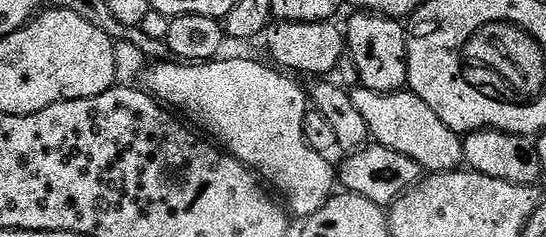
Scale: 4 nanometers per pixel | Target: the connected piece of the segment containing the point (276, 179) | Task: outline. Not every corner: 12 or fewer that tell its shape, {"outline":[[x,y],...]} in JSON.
{"outline":[[156,62],[180,107],[306,221],[337,191],[308,92],[266,62]]}

